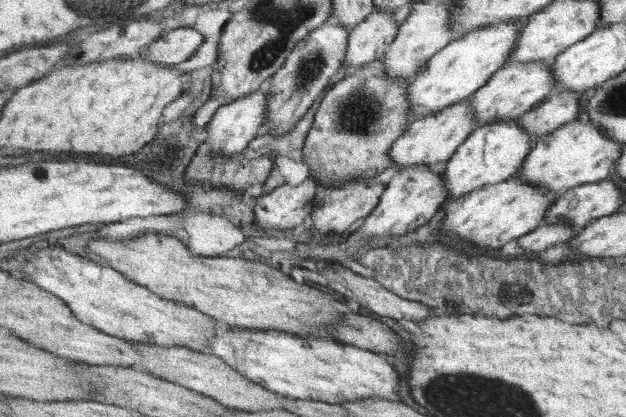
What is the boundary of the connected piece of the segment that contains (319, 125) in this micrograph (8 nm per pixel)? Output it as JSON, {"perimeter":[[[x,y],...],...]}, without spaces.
{"perimeter":[[[385,60],[367,63],[332,85],[324,95],[303,147],[305,163],[321,190],[345,182],[376,177],[392,167],[389,151],[412,119],[409,103],[410,79],[390,77]]]}

